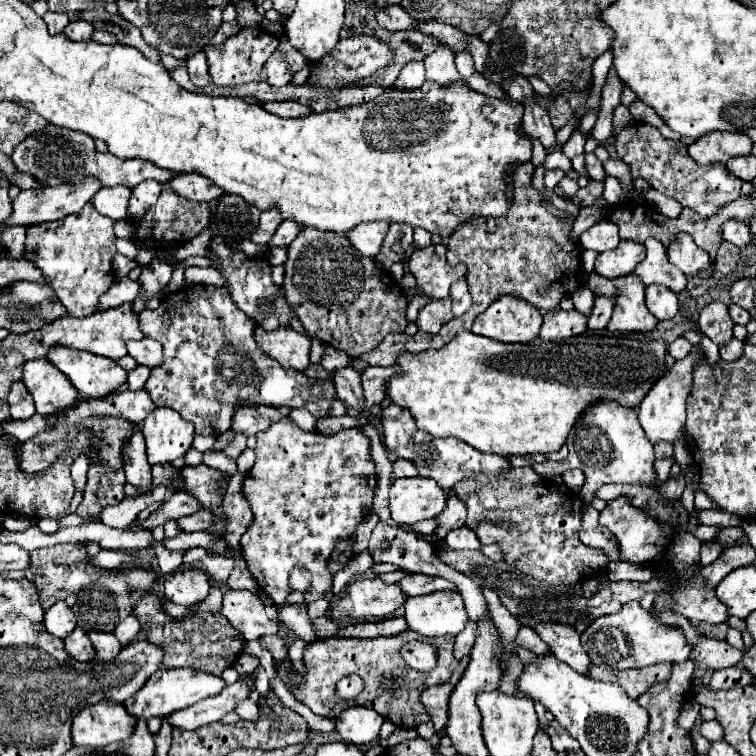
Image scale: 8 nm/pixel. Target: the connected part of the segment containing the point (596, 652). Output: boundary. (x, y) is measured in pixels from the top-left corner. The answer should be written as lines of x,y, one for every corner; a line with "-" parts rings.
638,600
626,602
620,612
600,616
582,634
582,646
594,664
606,664
614,670
644,668
660,662
686,662
692,654
684,632
678,626
662,624
656,616
640,606

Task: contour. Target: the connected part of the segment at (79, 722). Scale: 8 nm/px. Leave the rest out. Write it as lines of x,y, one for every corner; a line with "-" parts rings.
110,700
96,702
82,708
72,720
74,746
100,748
110,742
124,742
136,726
136,720
124,710
122,704

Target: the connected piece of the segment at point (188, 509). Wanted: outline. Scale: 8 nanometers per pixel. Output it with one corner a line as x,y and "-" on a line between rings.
186,490
174,492
174,496
172,496
168,502
164,502
162,508
158,508
156,512
152,512
144,524
134,522
130,530
138,530
138,528
150,528
150,530
152,530
154,526
160,526
160,524
164,524
164,522
170,520
170,518
178,520
178,518
184,518
184,516
188,516
188,514
194,514
194,512
198,512
200,506
202,506
202,504
198,504
192,496
188,496

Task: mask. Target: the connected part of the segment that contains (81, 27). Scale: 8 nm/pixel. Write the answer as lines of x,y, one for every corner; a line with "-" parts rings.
74,20
74,22
70,22
70,24
64,28
66,38
76,40
76,42
80,42
80,40
90,40
92,32
94,32
94,26
88,24
88,22
84,22
84,20

